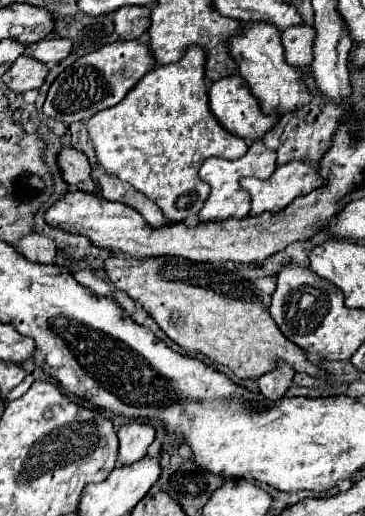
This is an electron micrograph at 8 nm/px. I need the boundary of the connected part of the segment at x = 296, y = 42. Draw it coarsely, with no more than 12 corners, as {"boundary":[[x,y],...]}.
{"boundary":[[311,26],[287,28],[281,34],[285,62],[309,66]]}

